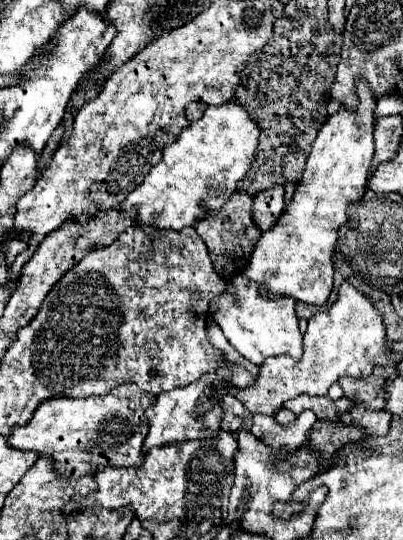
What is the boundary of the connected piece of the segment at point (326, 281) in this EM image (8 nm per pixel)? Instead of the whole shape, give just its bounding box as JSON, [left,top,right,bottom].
[243,81,375,305]

